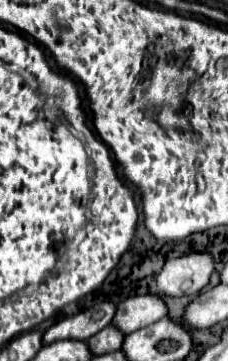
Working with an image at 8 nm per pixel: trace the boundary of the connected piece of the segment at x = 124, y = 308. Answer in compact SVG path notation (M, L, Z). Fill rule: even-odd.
M141 294L141 296L131 296L117 304L113 324L121 328L121 332L131 334L161 320L165 314L167 314L167 304L161 300L161 296Z

